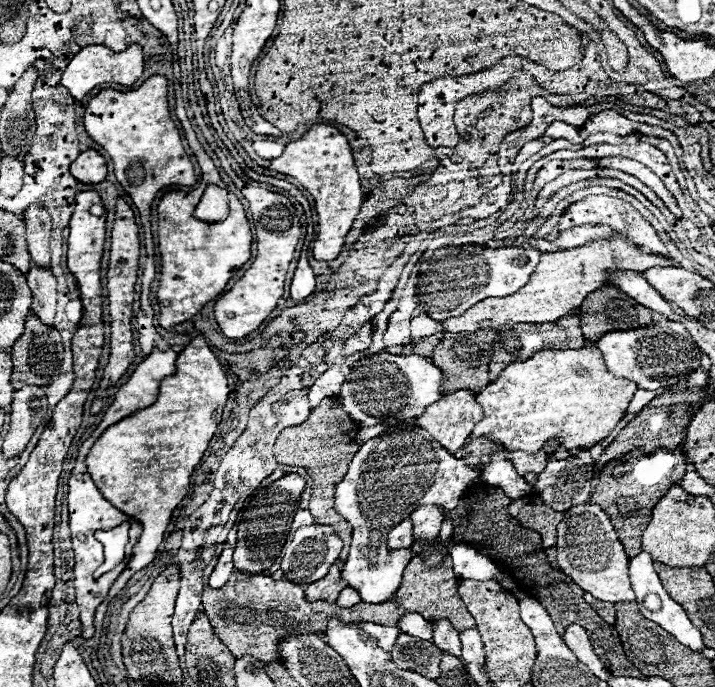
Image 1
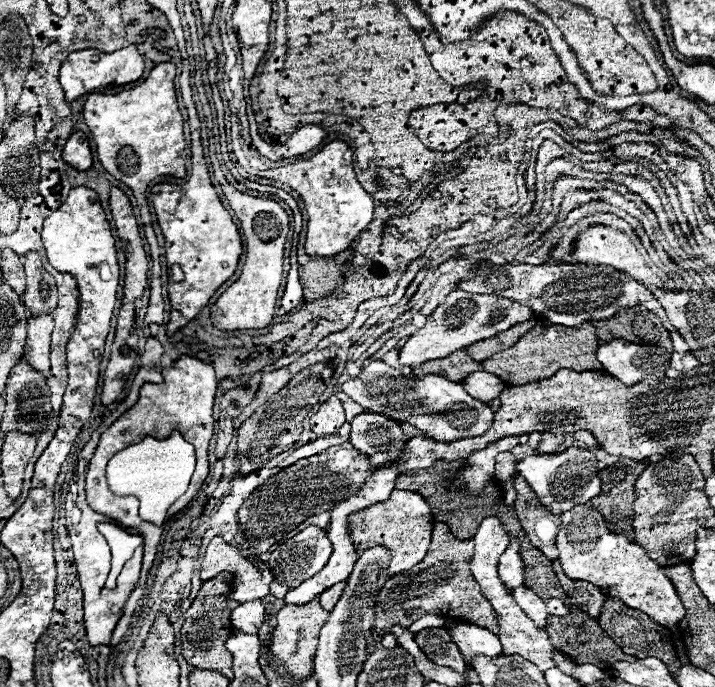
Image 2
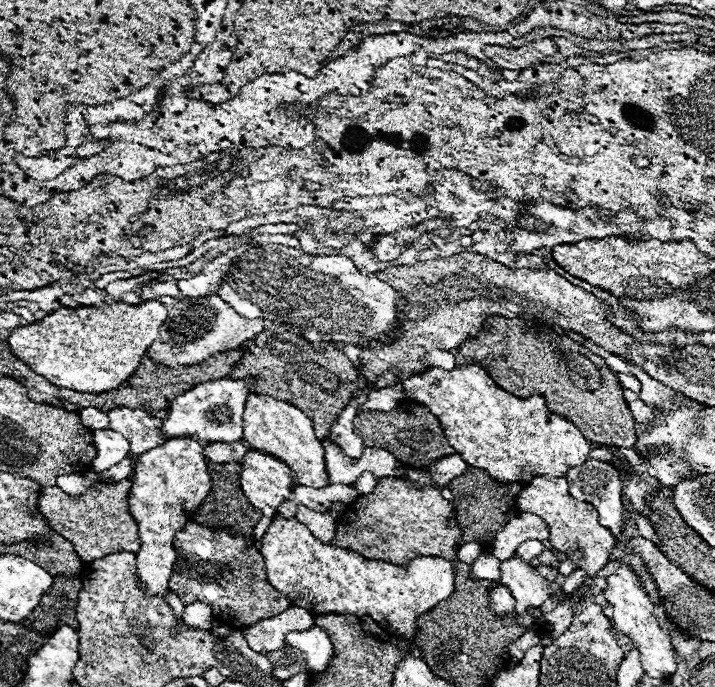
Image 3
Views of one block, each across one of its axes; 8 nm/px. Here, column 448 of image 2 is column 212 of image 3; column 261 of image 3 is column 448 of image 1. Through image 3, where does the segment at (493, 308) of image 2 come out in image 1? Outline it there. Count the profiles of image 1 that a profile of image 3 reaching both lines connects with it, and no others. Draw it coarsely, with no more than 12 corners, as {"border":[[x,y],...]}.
{"border":[[626,236],[544,252],[526,286],[480,300],[442,332],[554,322],[606,272],[670,266]]}

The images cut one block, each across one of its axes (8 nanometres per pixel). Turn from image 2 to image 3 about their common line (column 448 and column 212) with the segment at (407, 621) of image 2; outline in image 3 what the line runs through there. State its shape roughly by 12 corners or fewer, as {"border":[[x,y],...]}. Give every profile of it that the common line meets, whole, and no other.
{"border":[[188,522],[170,590],[228,628],[290,602],[242,536]]}

